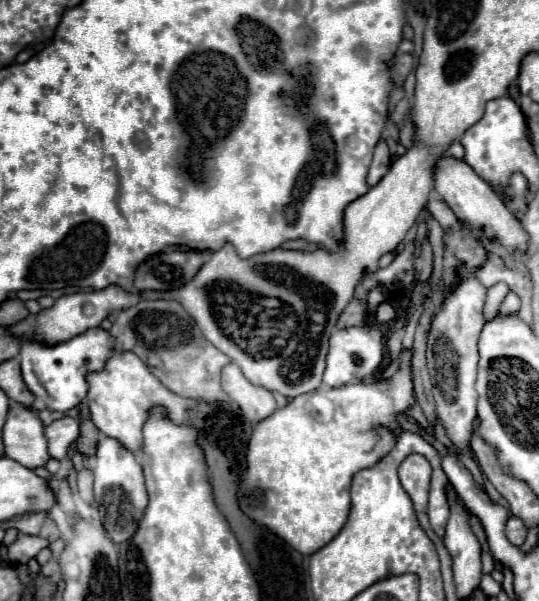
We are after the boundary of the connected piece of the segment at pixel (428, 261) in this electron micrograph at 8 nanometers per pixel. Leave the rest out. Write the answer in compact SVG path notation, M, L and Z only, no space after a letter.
M424 242L422 254L414 260L414 268L420 272L420 278L426 282L428 276L430 276L430 270L432 270L432 252L430 252L430 244L428 242Z

